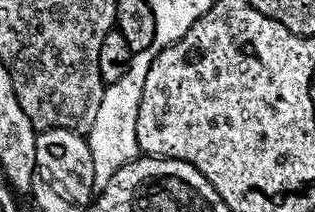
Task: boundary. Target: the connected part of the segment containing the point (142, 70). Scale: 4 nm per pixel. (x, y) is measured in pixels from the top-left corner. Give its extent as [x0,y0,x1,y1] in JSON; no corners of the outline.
[88,54,150,190]

